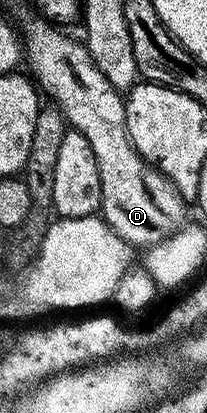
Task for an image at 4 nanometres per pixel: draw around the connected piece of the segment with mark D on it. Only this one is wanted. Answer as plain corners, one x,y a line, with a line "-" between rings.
32,16
32,19
25,24
24,30
22,26
22,46
26,51
26,62
32,65
31,77
47,97
48,94
52,97
49,99
64,114
67,125
73,130
82,132
82,136
86,136
86,140
90,140
90,149
94,151
94,160
98,160
98,176
102,184
100,210
103,221
111,228
116,237
121,238
133,248
155,246
163,238
175,234
181,226
185,225
187,218
184,217
187,216
189,207
181,198
180,193
172,187
170,180
164,177
156,167
144,161
144,157
134,149
132,142
128,139
126,108
124,107
125,95
113,87
110,80
98,70
85,43
67,38
60,30
63,29
57,28
47,18
39,16

